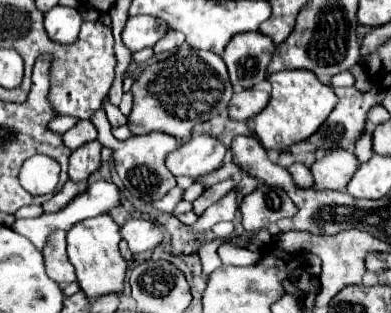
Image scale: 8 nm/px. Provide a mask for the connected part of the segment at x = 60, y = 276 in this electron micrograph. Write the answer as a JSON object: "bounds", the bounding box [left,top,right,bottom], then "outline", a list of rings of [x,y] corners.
{"bounds":[43,230,77,284],"outline":[[[55,230],[49,234],[43,246],[43,258],[45,258],[45,270],[51,280],[55,280],[57,284],[77,282],[75,268],[71,266],[65,254],[65,230]]]}

